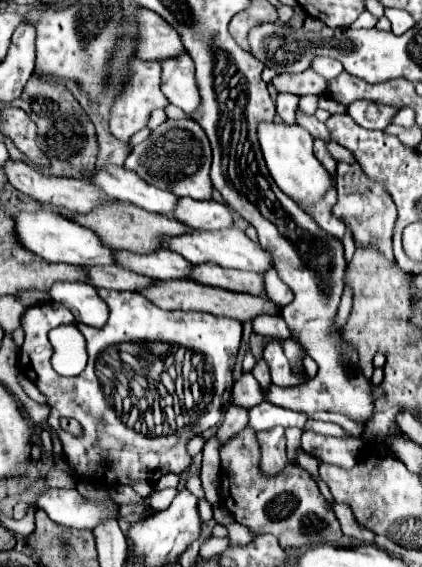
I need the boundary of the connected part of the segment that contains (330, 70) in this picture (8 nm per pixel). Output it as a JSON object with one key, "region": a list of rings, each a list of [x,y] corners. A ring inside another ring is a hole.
{"region":[[[314,58],[312,66],[310,66],[314,72],[318,72],[320,76],[324,76],[326,80],[332,80],[336,78],[344,68],[338,60],[330,60],[330,58]]]}

